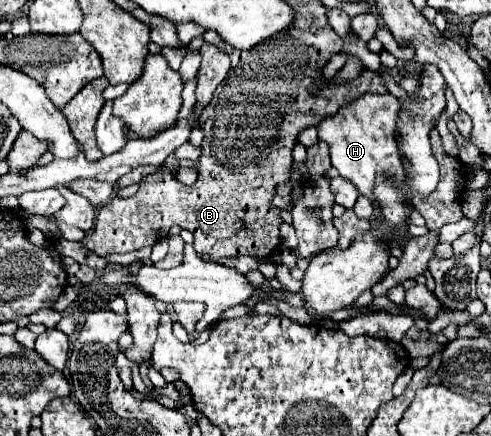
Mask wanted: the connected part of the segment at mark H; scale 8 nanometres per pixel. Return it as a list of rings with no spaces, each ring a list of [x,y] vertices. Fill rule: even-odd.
[[[365,93],[365,97],[353,101],[353,105],[345,105],[341,113],[325,117],[325,121],[317,125],[319,139],[329,145],[333,167],[339,171],[341,177],[351,181],[361,195],[373,199],[375,215],[379,215],[379,205],[373,197],[375,173],[379,171],[403,177],[403,165],[395,143],[395,121],[397,121],[397,99],[391,93],[385,95]]]

